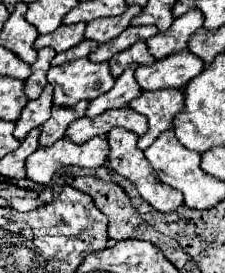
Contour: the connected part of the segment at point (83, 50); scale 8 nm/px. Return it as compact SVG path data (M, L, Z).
M85 39L85 41L81 41L79 45L75 45L73 49L67 49L67 51L63 51L63 53L57 53L57 55L53 57L51 65L55 67L55 65L61 65L61 63L67 63L67 61L73 61L73 59L87 57L91 51L95 51L95 49L97 49L97 45L99 45L99 43Z

